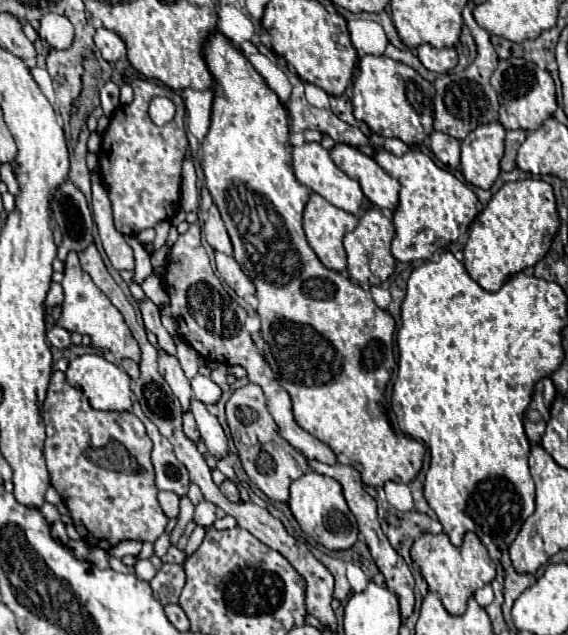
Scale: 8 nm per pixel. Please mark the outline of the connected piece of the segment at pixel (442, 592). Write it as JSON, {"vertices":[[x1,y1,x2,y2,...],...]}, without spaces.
{"vertices":[[424,533,412,545,412,561,420,567,428,587,440,595,440,601,450,615,462,615,466,611,466,601,474,595,474,591,488,585,496,575,486,547,474,533,464,537,462,547,454,547,446,533]]}

